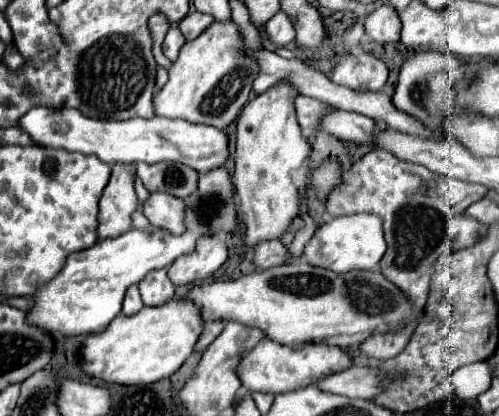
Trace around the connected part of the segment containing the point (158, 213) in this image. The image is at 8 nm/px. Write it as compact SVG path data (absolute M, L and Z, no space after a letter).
M152 192L144 204L142 204L144 216L150 220L156 228L166 228L172 234L184 232L184 200L164 194L164 192Z

